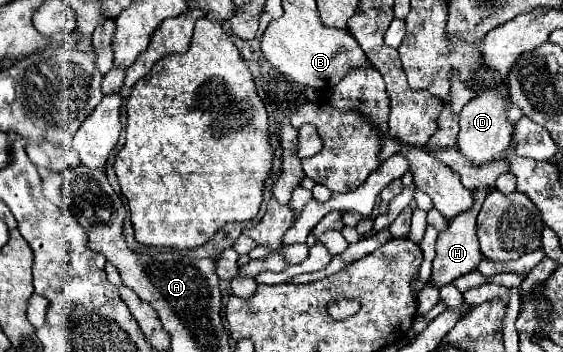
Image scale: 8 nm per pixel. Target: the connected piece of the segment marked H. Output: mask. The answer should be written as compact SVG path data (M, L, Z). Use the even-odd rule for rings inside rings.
M487 190L473 192L475 206L471 206L471 210L467 210L467 214L459 214L459 218L453 218L449 222L449 228L439 234L437 256L433 260L433 272L431 272L431 286L443 288L447 284L453 284L455 278L469 274L483 260L483 254L479 250L479 238L477 238L477 214L479 214L479 206L483 204L485 194L487 194Z

